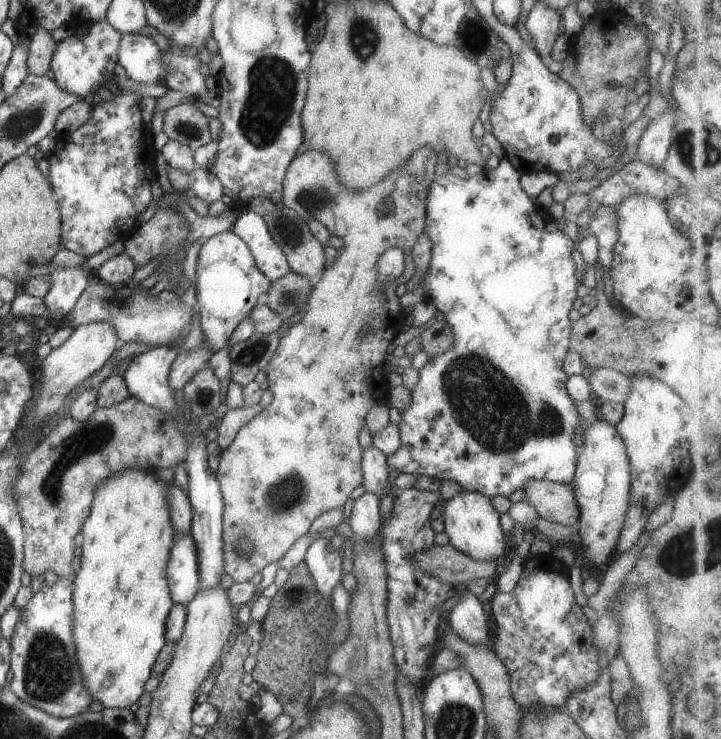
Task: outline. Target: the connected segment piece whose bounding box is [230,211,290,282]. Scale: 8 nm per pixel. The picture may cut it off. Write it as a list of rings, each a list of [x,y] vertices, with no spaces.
[[[243,212],[238,215],[230,230],[247,245],[259,272],[269,282],[279,280],[290,270],[285,254],[273,242],[262,216]]]

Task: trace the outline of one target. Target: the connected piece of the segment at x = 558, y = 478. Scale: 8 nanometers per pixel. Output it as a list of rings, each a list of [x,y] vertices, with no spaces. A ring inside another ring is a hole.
[[[503,156],[495,168],[483,169],[477,176],[463,179],[447,172],[445,176],[435,177],[427,187],[425,197],[425,216],[423,232],[431,243],[431,258],[423,273],[423,298],[431,302],[443,314],[443,319],[453,332],[453,344],[443,354],[429,357],[425,366],[418,370],[418,380],[411,391],[411,403],[400,412],[398,427],[399,446],[393,454],[386,456],[387,466],[406,472],[413,476],[427,476],[435,480],[449,480],[461,486],[461,489],[475,491],[483,496],[508,496],[517,488],[521,488],[527,480],[547,480],[570,484],[574,475],[579,451],[573,444],[573,433],[580,416],[575,410],[575,404],[567,394],[565,381],[567,375],[562,371],[562,360],[569,348],[571,322],[567,314],[575,300],[575,266],[571,252],[575,243],[567,238],[565,230],[556,227],[554,220],[544,210],[539,210],[535,200],[531,198],[520,185],[520,172]]]

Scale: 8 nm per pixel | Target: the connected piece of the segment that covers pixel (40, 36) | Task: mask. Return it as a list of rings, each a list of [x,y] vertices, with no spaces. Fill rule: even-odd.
[[[37,28],[28,44],[26,56],[27,72],[33,76],[45,75],[50,68],[50,60],[57,42],[52,39],[51,32]]]

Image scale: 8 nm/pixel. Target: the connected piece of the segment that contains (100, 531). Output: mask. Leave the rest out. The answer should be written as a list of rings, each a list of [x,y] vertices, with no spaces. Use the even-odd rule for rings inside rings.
[[[129,468],[129,470],[121,470],[119,474],[109,474],[109,478],[105,478],[103,482],[99,482],[99,486],[93,490],[93,500],[89,506],[89,514],[85,522],[81,525],[82,543],[81,556],[79,560],[79,569],[75,573],[72,580],[71,600],[73,604],[73,624],[71,631],[73,634],[73,646],[75,646],[75,658],[79,670],[81,670],[81,680],[85,690],[89,690],[91,700],[97,700],[105,708],[125,708],[136,702],[141,692],[143,692],[143,684],[151,675],[151,666],[159,649],[165,643],[165,620],[169,614],[169,609],[173,602],[169,598],[169,587],[166,579],[167,560],[169,560],[169,550],[173,546],[173,527],[169,516],[169,502],[167,502],[167,483],[163,484],[161,480],[155,477],[155,474],[147,470],[137,470],[137,468]]]

